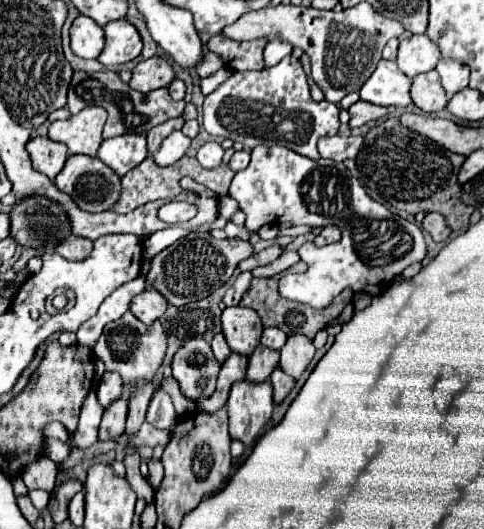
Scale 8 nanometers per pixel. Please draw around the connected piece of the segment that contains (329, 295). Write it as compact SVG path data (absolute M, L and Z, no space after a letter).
M259 145L251 151L249 167L235 173L229 187L229 195L237 199L241 211L247 215L245 227L249 231L257 231L263 225L279 225L283 221L291 221L293 225L311 225L315 229L321 229L325 225L337 225L343 231L339 243L331 243L324 247L301 247L299 255L309 269L301 275L285 275L279 283L279 291L285 299L307 303L315 309L325 309L345 287L351 287L353 291L365 291L369 295L381 295L391 285L391 281L403 273L405 267L409 267L415 261L421 261L427 253L423 233L415 223L395 217L385 205L373 201L365 193L361 183L355 177L351 177L347 167L331 159L313 161L295 151L289 151L287 147Z

